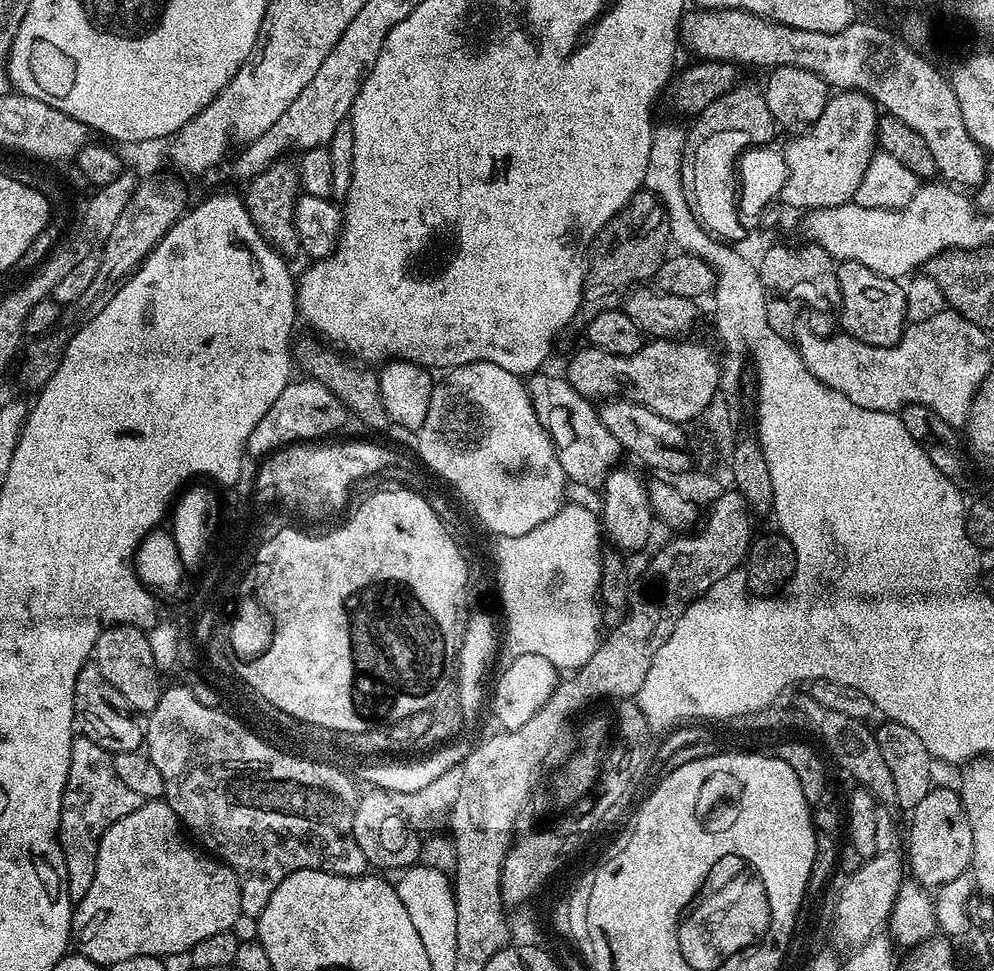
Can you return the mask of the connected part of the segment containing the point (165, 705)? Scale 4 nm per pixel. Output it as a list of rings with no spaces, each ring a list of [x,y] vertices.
[[[181,686],[181,688],[165,687],[160,693],[158,706],[154,706],[154,710],[147,713],[143,743],[146,745],[150,762],[154,762],[154,766],[158,766],[158,771],[162,774],[163,799],[168,801],[174,814],[180,819],[181,825],[189,833],[192,831],[201,840],[199,843],[211,855],[223,860],[234,870],[240,887],[241,913],[249,918],[260,916],[262,910],[266,910],[266,902],[270,902],[270,894],[274,894],[274,890],[278,890],[278,882],[282,882],[282,878],[286,878],[298,870],[322,870],[339,876],[365,875],[369,871],[370,865],[368,859],[362,854],[362,850],[358,850],[358,842],[352,833],[354,810],[361,798],[361,793],[356,792],[356,788],[358,789],[357,781],[348,773],[341,772],[334,766],[324,764],[317,766],[316,763],[309,761],[307,764],[300,764],[300,759],[288,760],[288,756],[276,756],[276,752],[272,752],[272,748],[264,748],[264,744],[260,744],[260,740],[252,740],[252,736],[248,736],[248,730],[244,732],[244,729],[248,727],[247,724],[240,728],[244,723],[243,721],[240,721],[239,724],[232,724],[232,718],[221,716],[219,712],[211,712],[210,708],[210,705],[204,705],[200,702],[187,686]]]

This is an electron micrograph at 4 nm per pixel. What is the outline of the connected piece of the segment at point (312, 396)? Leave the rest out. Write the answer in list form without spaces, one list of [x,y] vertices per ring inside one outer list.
[[[296,378],[286,386],[286,390],[282,390],[282,394],[278,394],[274,406],[262,414],[258,426],[254,426],[254,431],[250,433],[246,452],[249,457],[264,458],[279,448],[299,445],[305,441],[316,442],[331,437],[331,432],[338,431],[347,420],[350,420],[347,406],[328,389],[324,381]]]

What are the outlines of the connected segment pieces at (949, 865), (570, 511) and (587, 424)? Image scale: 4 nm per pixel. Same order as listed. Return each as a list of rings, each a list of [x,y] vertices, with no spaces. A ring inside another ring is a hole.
[[[933,786],[930,794],[918,802],[916,808],[911,809],[912,829],[908,832],[908,852],[906,851],[906,864],[914,871],[915,879],[919,880],[925,888],[938,890],[946,882],[954,882],[954,878],[965,875],[972,867],[974,854],[974,834],[970,830],[970,822],[966,818],[964,803],[960,801],[960,793],[955,787],[940,788]]]
[[[565,503],[564,507],[554,514],[542,526],[532,530],[532,534],[524,536],[524,539],[503,540],[500,544],[500,560],[496,564],[496,587],[498,589],[498,600],[502,605],[502,620],[508,623],[508,648],[512,656],[522,654],[542,654],[546,662],[553,664],[558,670],[575,670],[580,668],[594,654],[594,650],[600,645],[602,639],[601,609],[598,607],[598,593],[600,589],[600,555],[602,551],[602,524],[596,516],[584,504]]]
[[[536,374],[527,381],[528,393],[538,414],[538,422],[548,431],[556,456],[562,462],[562,470],[569,481],[585,484],[588,488],[603,489],[608,473],[621,463],[622,449],[618,438],[606,430],[597,405],[588,397],[578,394],[563,375]]]

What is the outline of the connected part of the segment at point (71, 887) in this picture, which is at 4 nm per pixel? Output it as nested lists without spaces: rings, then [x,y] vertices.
[[[80,734],[72,741],[72,765],[66,778],[66,786],[62,794],[62,810],[60,811],[60,835],[62,854],[66,862],[68,875],[68,893],[74,902],[86,898],[86,890],[94,886],[94,870],[98,870],[98,846],[102,834],[118,822],[118,818],[126,818],[126,814],[134,814],[138,806],[145,800],[122,778],[118,778],[118,770],[114,770],[113,753],[98,746],[87,736]]]

